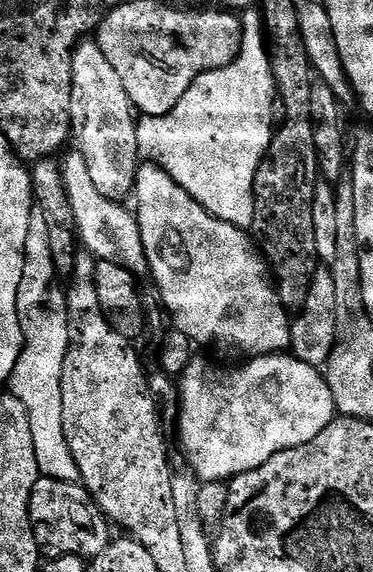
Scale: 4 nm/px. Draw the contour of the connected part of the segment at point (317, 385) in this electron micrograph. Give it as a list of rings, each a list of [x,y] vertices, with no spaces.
[[[290,352],[279,354],[262,354],[247,359],[245,366],[219,366],[208,358],[193,357],[192,363],[184,370],[178,378],[178,396],[180,392],[180,450],[184,453],[187,469],[197,475],[201,483],[206,482],[228,482],[237,478],[242,472],[250,472],[254,468],[262,468],[270,456],[278,452],[286,452],[286,448],[298,448],[298,444],[310,444],[322,428],[326,428],[337,418],[334,396],[330,396],[328,381],[324,379],[323,373],[317,367],[310,364],[302,364],[302,360],[295,358]]]

